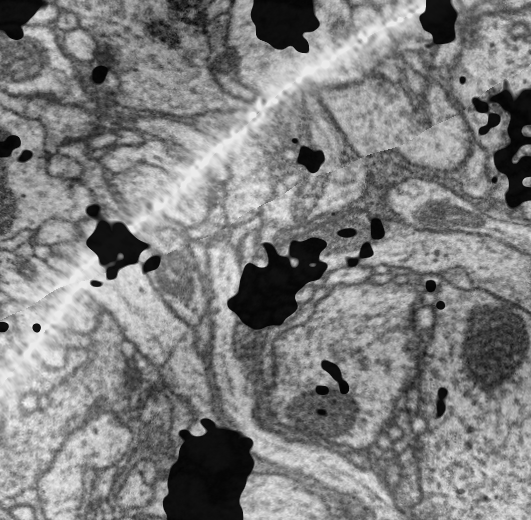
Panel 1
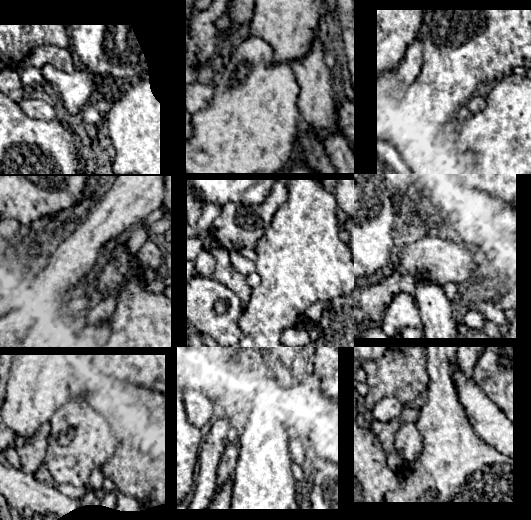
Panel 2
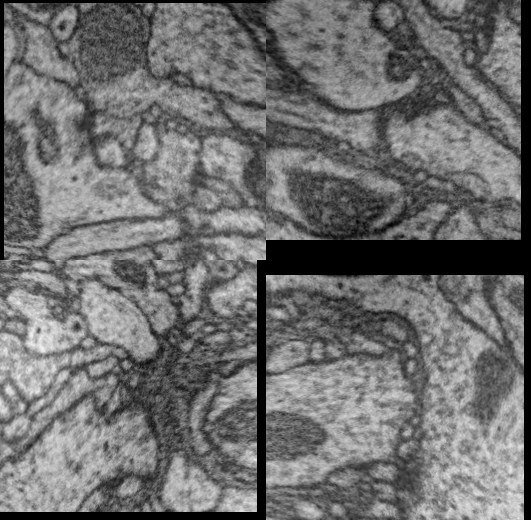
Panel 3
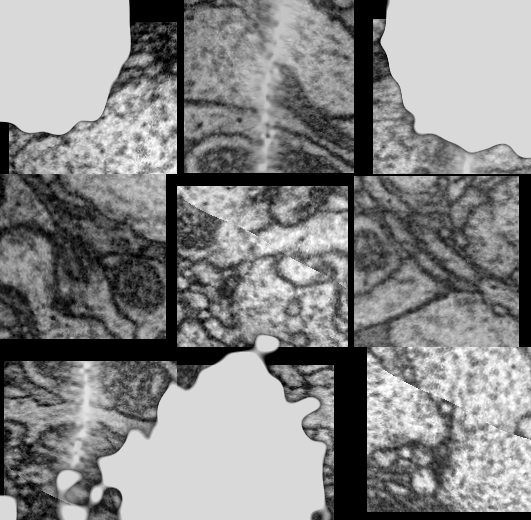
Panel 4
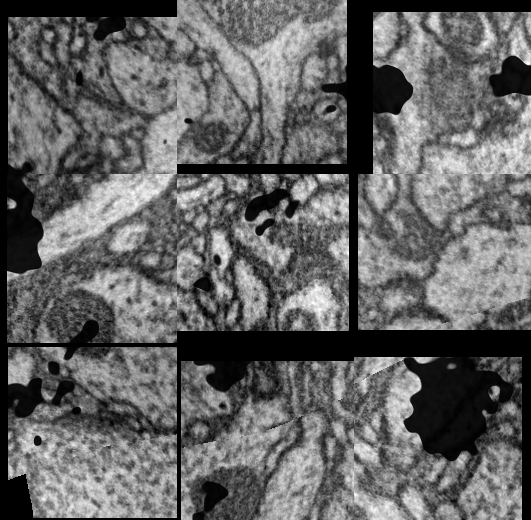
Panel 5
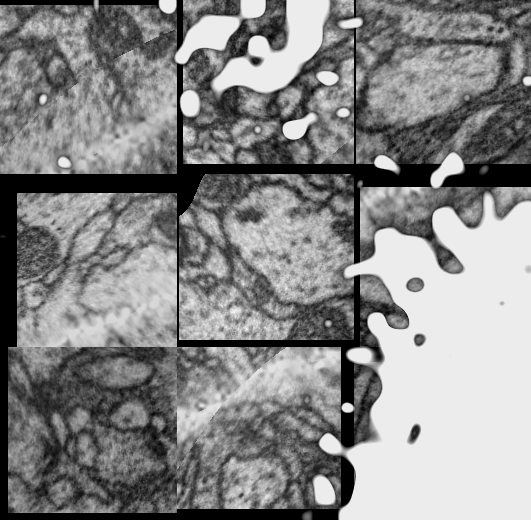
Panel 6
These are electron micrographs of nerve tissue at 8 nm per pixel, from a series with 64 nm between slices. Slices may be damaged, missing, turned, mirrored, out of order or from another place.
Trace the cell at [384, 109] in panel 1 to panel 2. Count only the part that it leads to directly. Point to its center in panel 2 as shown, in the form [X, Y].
[287, 1]

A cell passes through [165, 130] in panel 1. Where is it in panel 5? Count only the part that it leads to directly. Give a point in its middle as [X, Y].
[381, 184]

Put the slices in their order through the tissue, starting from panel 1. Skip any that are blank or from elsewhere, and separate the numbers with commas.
1, 6, 5, 2, 3, 4

